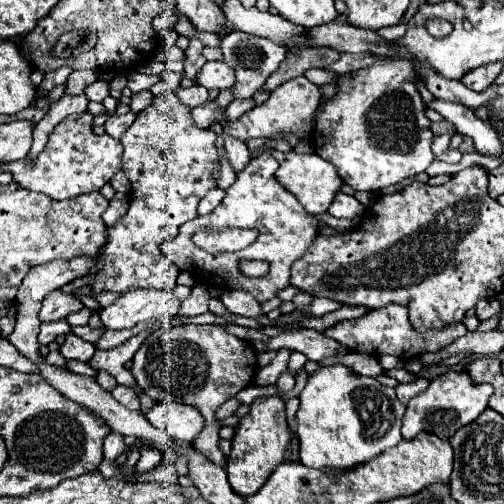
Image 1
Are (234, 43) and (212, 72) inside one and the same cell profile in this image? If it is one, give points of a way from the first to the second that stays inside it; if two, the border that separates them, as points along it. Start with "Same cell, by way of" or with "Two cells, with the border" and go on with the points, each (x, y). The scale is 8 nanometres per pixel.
Two cells, with the border (223, 62), (227, 63), (235, 71), (236, 82), (235, 84), (233, 84), (233, 87), (231, 89)

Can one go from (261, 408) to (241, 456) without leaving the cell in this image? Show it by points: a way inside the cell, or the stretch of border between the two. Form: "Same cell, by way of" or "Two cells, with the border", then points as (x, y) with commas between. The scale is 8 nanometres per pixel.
Same cell, by way of (249, 435), (238, 444)

